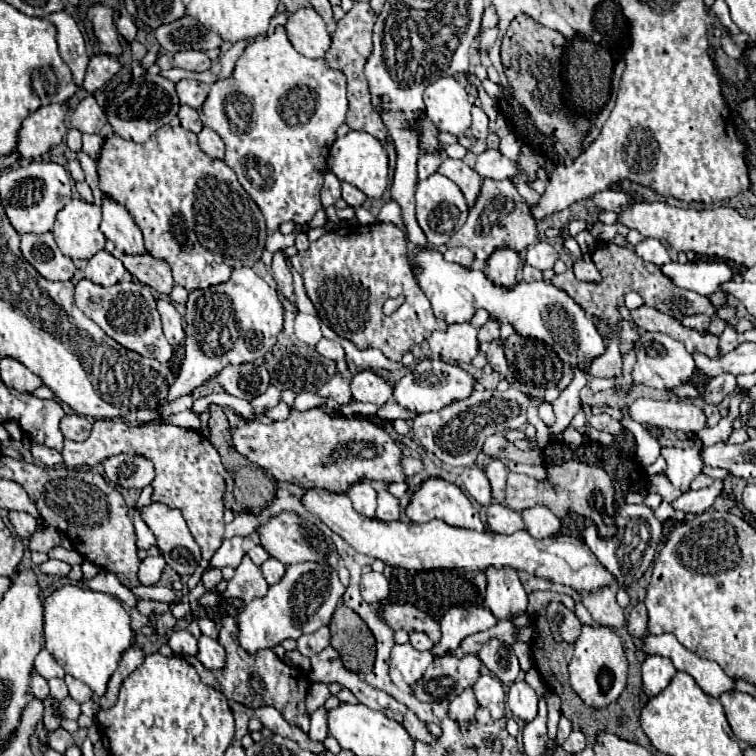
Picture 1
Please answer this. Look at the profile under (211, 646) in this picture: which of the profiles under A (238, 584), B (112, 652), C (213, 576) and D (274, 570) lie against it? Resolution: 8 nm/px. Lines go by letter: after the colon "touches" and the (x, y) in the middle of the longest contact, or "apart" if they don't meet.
A: apart
B: apart
C: apart
D: apart

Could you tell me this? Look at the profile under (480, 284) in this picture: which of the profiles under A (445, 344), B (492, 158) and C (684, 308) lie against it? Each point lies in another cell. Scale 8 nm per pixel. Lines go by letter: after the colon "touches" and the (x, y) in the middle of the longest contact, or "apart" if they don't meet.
A: touches (459, 322)
B: apart
C: touches (572, 298)

